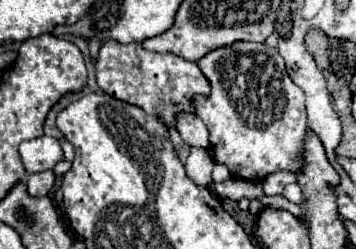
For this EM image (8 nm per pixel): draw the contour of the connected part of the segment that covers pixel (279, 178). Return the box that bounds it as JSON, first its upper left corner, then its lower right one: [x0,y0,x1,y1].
[262,171,296,197]

